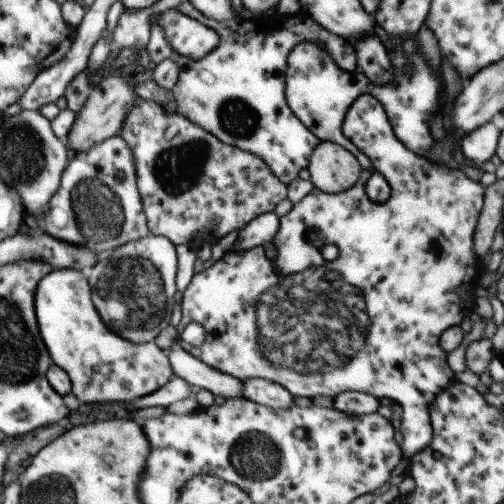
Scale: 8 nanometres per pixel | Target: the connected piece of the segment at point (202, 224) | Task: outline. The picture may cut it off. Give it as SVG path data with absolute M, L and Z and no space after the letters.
M137 96L119 135L134 156L138 192L150 232L166 236L176 246L186 245L196 252L204 244L214 245L261 214L272 213L287 198L287 185L259 155L224 143L178 113L168 114L154 100Z

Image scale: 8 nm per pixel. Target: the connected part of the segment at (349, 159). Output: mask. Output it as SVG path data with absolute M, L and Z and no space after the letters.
M320 141L312 151L308 170L316 189L325 193L350 190L360 178L361 157L332 141Z

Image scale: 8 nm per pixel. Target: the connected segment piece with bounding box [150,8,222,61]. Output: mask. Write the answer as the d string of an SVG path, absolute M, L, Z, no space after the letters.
M170 8L160 14L152 14L150 22L160 22L164 36L174 52L192 60L203 60L208 54L219 48L222 40L219 34L204 23L188 18L176 8Z

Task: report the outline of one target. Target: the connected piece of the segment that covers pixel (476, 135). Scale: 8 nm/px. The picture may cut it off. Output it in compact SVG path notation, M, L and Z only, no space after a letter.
M491 122L466 134L461 140L464 158L472 160L474 164L484 164L496 154L497 142L501 131Z

